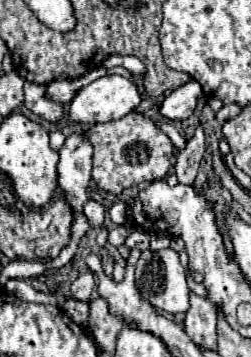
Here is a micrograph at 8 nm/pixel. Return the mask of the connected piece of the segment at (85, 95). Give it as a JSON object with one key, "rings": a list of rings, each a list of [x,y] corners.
{"rings":[[[103,76],[83,86],[69,102],[69,118],[83,124],[119,120],[141,102],[137,86],[125,76]]]}

